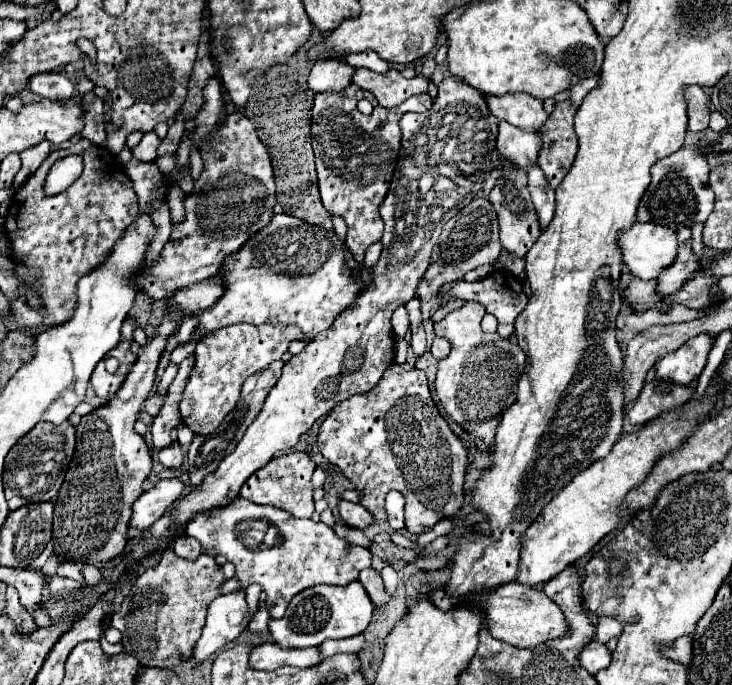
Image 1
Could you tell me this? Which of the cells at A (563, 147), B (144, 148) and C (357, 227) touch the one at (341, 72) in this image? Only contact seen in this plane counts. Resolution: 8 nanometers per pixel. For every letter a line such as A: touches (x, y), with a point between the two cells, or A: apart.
A: apart
B: apart
C: touches (334, 90)

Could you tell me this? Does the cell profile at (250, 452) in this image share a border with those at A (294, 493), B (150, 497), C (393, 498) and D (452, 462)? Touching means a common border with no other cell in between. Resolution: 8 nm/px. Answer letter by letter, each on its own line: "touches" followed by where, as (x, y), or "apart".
A: touches (261, 468)
B: touches (159, 518)
C: apart
D: touches (361, 393)

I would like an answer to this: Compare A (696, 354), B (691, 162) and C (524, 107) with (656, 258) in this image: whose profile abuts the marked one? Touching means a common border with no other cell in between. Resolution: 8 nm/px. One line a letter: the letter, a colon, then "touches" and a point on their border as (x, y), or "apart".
A: apart
B: touches (656, 224)
C: apart

